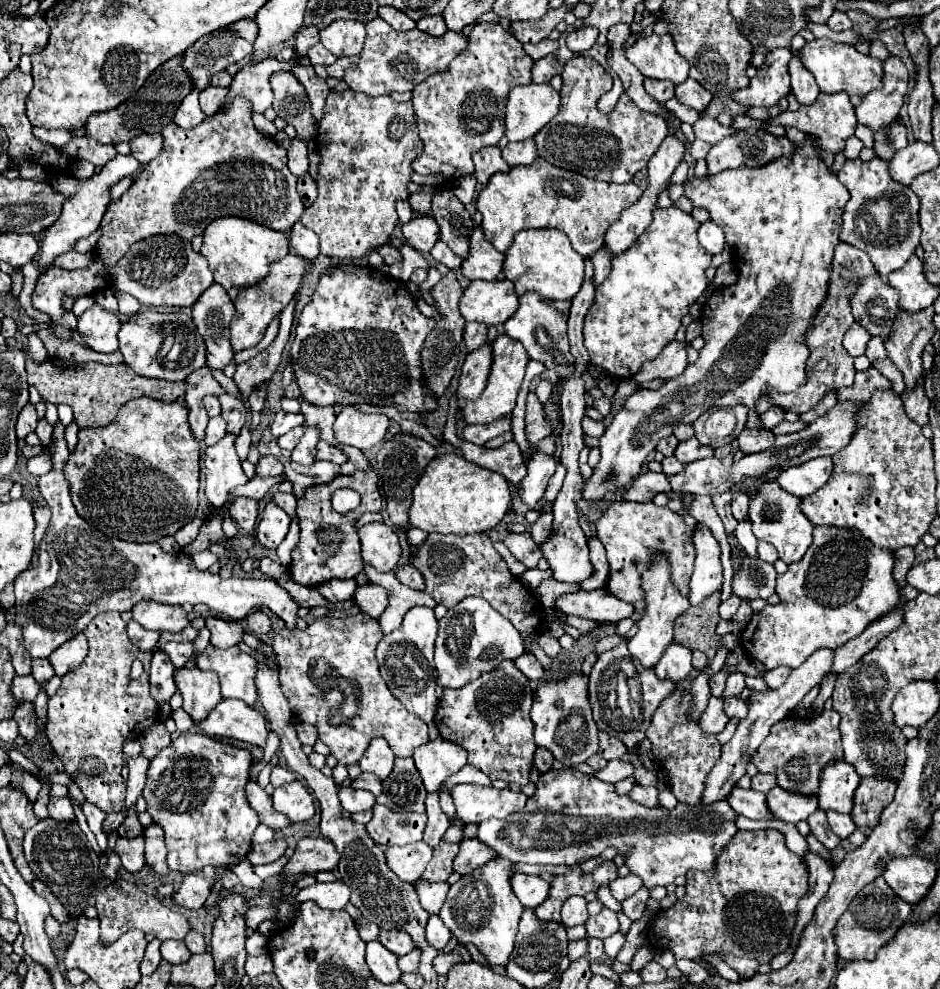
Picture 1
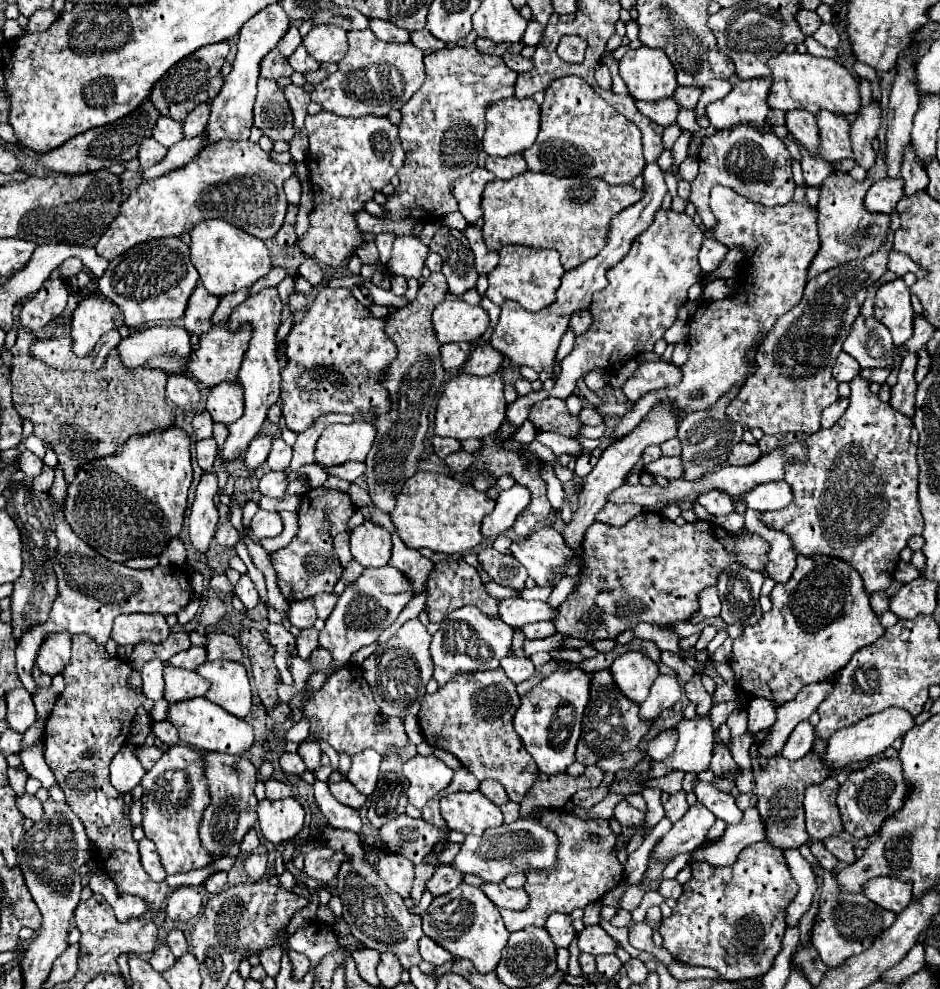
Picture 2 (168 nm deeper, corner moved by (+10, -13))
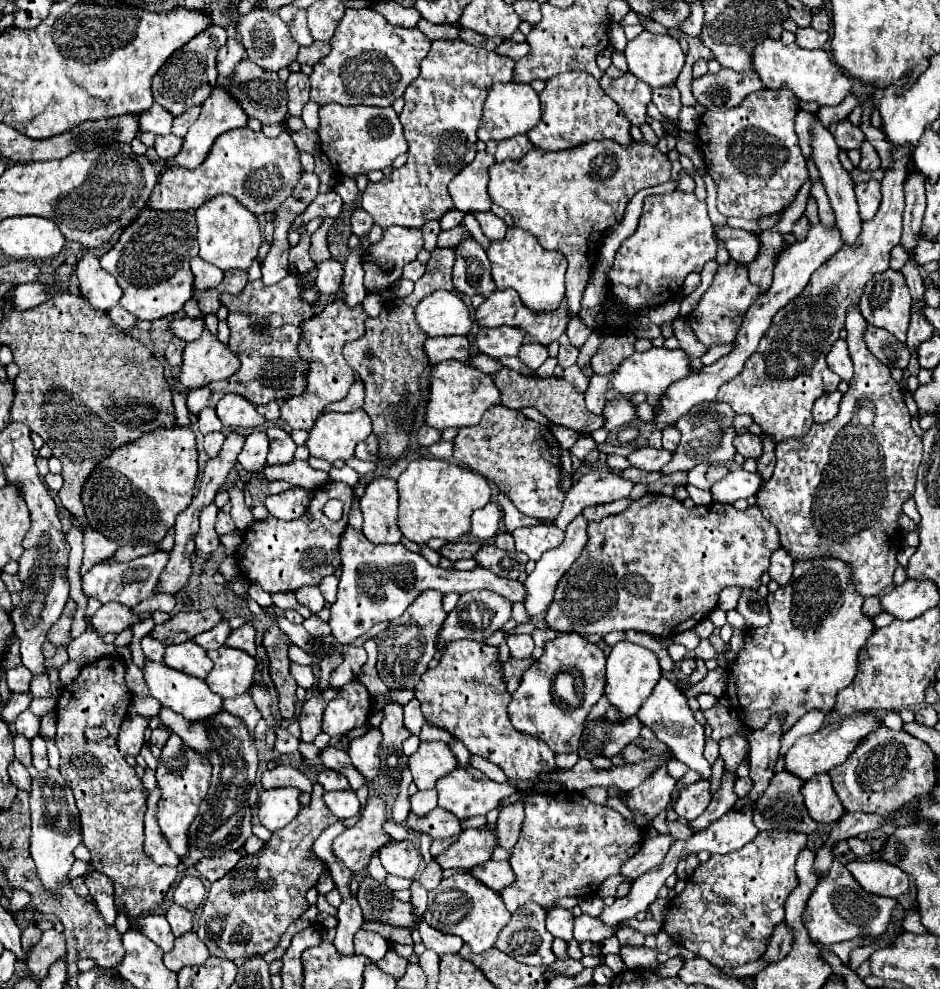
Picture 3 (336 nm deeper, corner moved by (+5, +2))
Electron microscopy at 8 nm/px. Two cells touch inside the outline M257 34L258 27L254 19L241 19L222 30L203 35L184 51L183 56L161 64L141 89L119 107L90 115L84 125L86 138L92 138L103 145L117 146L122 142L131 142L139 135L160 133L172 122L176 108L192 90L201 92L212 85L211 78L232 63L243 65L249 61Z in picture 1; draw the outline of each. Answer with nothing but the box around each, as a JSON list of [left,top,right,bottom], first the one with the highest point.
[[182,19,258,92],[85,56,194,146]]

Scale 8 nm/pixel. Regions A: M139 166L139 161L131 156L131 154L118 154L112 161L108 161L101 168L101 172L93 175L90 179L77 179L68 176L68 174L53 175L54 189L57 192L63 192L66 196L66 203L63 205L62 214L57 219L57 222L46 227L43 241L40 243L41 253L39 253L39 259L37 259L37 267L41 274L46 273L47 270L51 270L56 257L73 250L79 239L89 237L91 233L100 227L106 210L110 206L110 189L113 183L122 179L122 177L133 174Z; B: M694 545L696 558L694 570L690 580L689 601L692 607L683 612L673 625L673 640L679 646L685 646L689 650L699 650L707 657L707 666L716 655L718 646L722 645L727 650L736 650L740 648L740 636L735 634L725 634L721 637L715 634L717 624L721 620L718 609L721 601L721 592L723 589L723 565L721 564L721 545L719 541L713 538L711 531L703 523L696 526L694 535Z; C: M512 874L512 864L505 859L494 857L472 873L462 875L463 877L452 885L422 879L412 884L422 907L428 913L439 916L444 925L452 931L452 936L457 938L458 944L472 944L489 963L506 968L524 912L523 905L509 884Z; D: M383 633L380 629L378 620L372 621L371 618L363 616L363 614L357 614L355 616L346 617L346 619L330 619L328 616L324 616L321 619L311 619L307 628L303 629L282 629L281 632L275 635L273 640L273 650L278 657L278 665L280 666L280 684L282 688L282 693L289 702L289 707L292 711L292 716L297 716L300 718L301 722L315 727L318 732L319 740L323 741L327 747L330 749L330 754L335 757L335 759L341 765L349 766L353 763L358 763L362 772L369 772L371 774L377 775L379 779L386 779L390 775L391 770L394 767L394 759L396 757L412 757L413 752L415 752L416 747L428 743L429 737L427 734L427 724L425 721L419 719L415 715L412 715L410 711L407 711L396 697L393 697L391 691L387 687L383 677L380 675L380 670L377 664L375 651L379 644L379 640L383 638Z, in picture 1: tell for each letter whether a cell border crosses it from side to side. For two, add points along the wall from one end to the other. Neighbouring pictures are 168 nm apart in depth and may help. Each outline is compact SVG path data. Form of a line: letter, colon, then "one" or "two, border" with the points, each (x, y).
A: one
B: two, border (719, 592), (710, 594), (692, 606)
C: two, border (450, 885), (438, 910), (438, 914)
D: two, border (396, 756), (389, 749), (386, 740), (377, 736), (365, 748), (358, 762)

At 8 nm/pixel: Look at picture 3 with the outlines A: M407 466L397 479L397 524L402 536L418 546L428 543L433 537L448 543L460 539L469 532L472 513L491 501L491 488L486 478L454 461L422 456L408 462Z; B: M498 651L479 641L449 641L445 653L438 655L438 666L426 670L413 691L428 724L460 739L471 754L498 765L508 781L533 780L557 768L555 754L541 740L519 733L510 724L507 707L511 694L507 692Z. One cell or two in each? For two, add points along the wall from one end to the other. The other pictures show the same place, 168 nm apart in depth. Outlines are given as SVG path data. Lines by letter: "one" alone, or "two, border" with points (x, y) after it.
A: one
B: one

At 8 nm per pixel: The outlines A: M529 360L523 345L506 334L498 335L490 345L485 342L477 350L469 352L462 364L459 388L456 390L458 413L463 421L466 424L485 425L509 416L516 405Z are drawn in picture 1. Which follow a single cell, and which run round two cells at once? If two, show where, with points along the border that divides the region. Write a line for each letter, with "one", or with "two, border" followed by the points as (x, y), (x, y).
A: two, border (492, 344), (492, 362), (486, 384), (480, 395), (474, 399), (457, 395)

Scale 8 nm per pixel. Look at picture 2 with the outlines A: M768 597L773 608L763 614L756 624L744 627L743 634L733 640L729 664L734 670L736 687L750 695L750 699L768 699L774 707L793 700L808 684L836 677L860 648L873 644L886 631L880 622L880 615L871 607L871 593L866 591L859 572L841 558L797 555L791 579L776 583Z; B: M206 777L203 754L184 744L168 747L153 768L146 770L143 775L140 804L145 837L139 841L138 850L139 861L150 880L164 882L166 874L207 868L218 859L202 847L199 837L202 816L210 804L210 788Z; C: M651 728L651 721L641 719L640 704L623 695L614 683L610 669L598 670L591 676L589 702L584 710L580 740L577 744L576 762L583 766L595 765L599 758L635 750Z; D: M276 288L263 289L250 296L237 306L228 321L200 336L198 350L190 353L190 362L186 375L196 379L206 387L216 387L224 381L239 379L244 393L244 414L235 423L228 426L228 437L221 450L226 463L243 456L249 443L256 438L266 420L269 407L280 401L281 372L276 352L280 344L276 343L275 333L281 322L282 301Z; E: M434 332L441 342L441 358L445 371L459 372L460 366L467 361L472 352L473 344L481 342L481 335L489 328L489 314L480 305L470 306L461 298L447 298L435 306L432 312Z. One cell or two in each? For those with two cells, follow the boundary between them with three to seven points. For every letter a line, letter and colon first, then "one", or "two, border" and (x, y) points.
A: one
B: two, border (145, 837), (148, 837), (154, 843), (162, 868), (166, 873)
C: one
D: two, border (228, 321), (234, 330), (243, 322), (252, 328), (237, 372), (238, 378)
E: two, border (472, 344), (469, 341), (452, 341), (441, 345)

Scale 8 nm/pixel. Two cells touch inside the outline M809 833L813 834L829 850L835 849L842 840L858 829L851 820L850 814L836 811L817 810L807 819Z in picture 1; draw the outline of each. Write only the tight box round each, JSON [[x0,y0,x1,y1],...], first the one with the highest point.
[[807,810,842,850],[826,811,858,840]]

